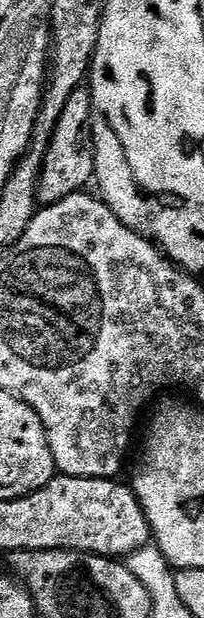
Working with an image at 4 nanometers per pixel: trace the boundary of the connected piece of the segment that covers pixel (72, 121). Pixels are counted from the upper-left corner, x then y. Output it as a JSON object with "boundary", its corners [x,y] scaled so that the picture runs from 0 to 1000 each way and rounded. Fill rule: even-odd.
{"boundary":[[[397,142],[358,149],[324,162],[304,188],[284,188],[284,207],[235,235],[235,244],[206,265],[176,311],[181,328],[201,335],[260,333],[270,327],[324,324],[324,317],[397,312],[426,294],[456,293],[471,280],[471,254],[451,236],[451,147]]]}

